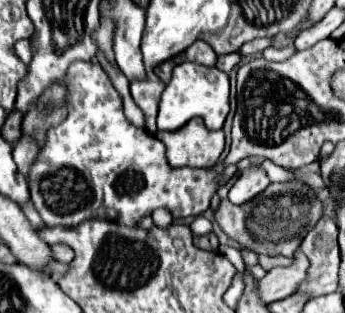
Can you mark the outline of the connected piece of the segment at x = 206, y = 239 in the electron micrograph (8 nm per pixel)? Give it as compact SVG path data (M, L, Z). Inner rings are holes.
M214 233L204 235L204 237L194 237L194 245L204 249L204 251L214 251L214 253L218 251L218 239Z

